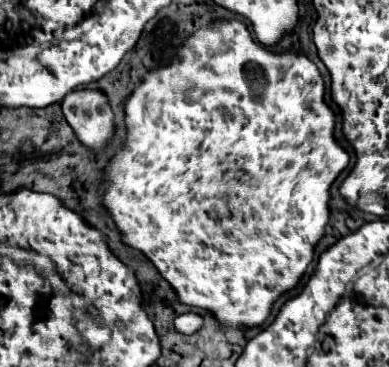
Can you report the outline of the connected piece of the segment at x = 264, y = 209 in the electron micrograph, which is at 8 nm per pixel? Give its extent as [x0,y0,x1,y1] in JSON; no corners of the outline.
[104,20,348,326]

